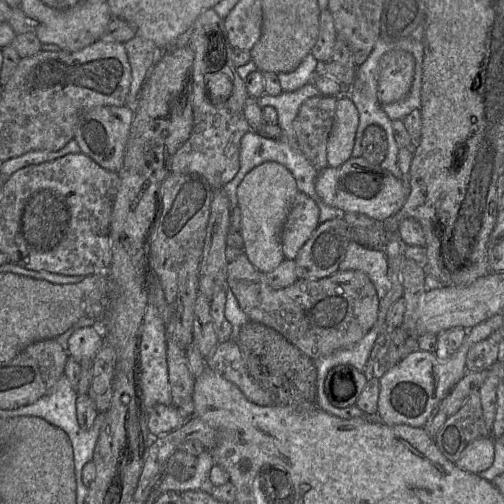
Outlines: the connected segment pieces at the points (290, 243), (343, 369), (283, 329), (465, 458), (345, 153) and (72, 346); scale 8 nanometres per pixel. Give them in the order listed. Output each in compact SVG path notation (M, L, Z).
M298 191L281 231L285 259L294 260L319 223L320 210L308 195Z
M342 364L332 368L325 379L325 393L330 403L339 408L355 405L368 376L351 365Z
M242 251L228 262L226 287L231 289L251 321L273 328L313 360L354 346L378 320L380 300L375 286L367 274L359 270L338 270L331 276L316 280L298 279L286 288L274 290L269 286L266 274L258 270Z
M477 438L467 444L455 465L463 471L478 474L492 465L494 454L494 439Z
M344 94L341 96L335 96L335 97L339 97L339 98L337 99L333 127L332 127L331 133L329 135L328 143L327 143L327 161L330 167L336 168L343 165L348 159L352 157L352 151L355 144L356 131L359 124L359 113L352 99L349 98L347 94Z
M97 325L82 327L74 331L68 339L68 356L76 361L93 361L103 344L101 329Z

